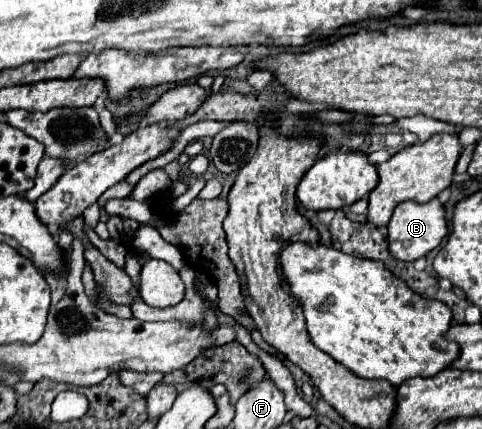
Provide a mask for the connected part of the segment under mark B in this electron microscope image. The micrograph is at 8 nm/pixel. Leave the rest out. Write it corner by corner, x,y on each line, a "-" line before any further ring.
436,198
426,204
402,202
396,206
396,210
390,218
390,224
388,224
388,248
396,260
414,262
422,256
426,256
430,250
434,250
442,242
446,232
448,232
448,228
446,228
444,206

